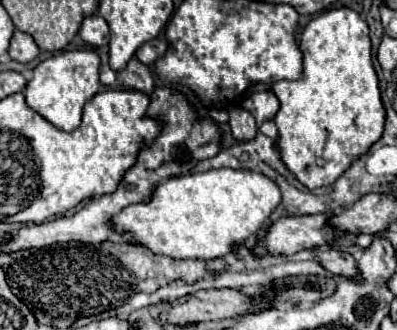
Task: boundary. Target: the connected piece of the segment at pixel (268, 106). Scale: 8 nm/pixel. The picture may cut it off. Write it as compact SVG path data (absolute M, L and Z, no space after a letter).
M253 92L245 102L243 110L251 112L257 120L257 126L261 126L265 120L273 120L279 110L279 100L273 92Z

